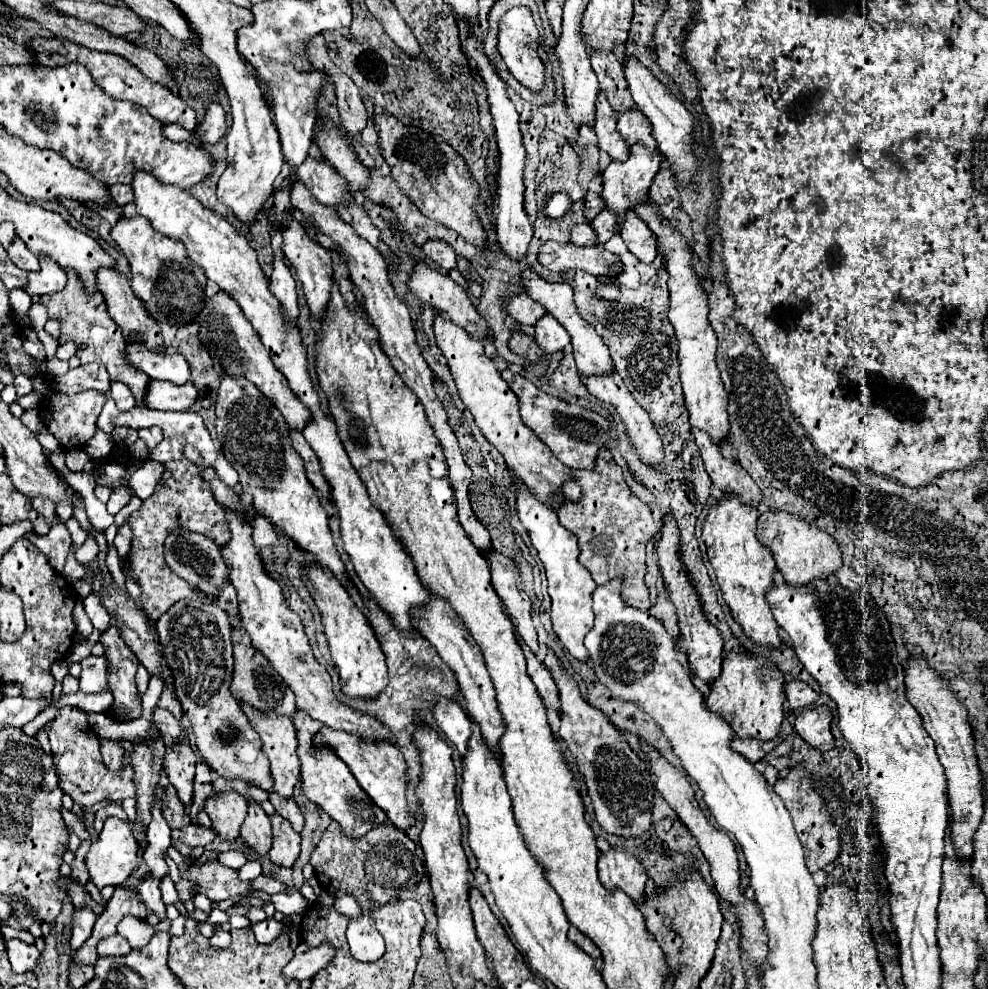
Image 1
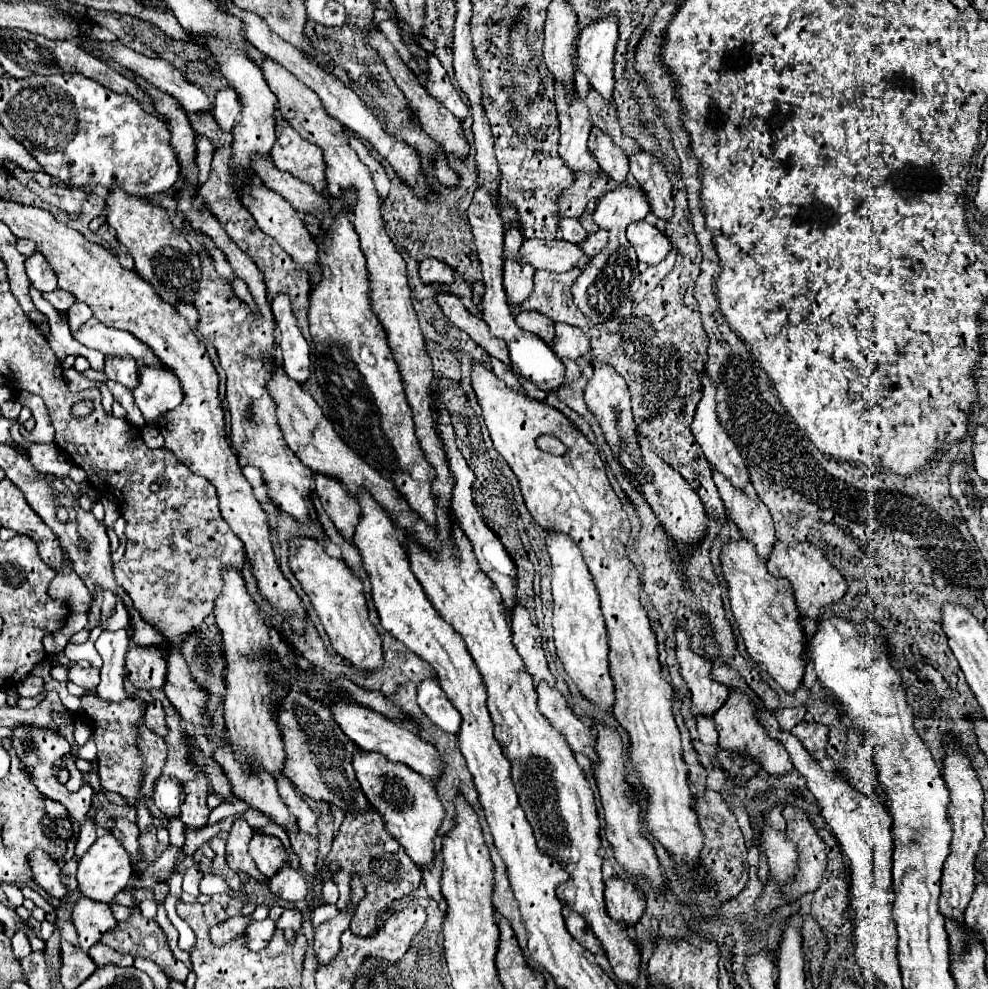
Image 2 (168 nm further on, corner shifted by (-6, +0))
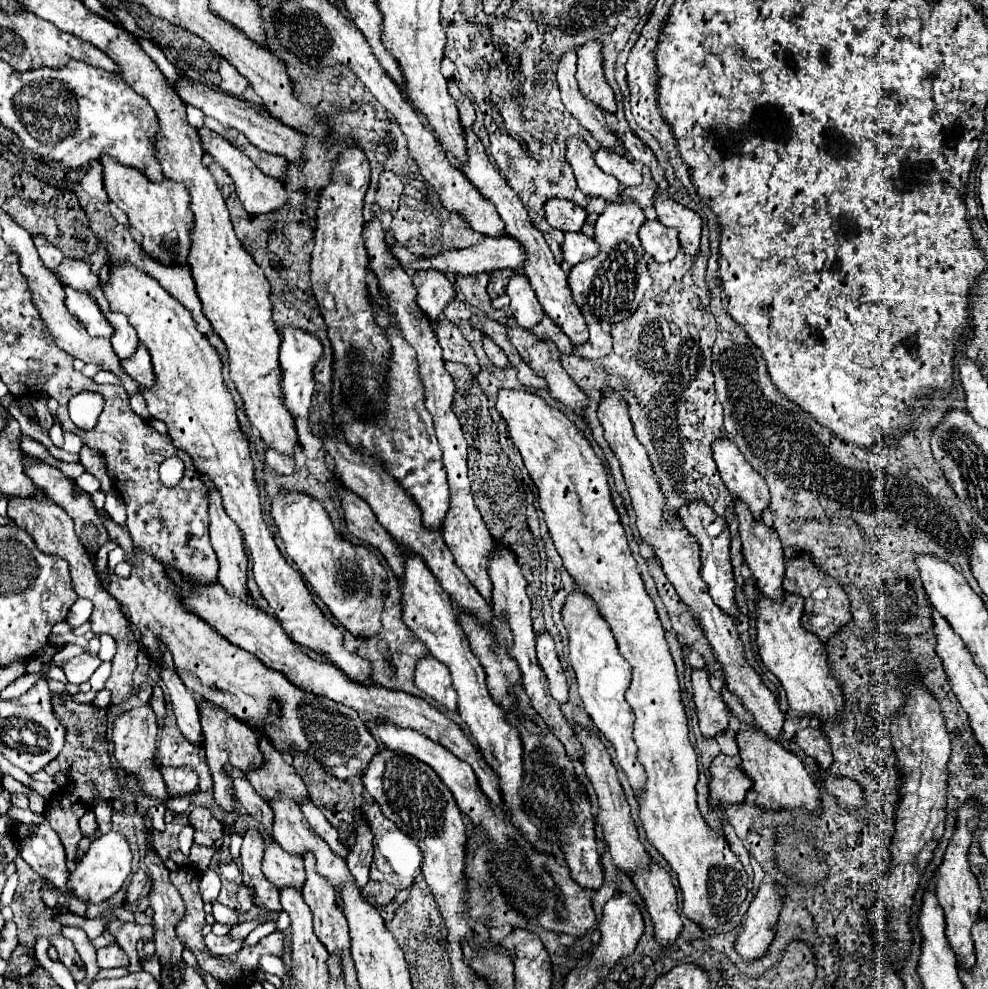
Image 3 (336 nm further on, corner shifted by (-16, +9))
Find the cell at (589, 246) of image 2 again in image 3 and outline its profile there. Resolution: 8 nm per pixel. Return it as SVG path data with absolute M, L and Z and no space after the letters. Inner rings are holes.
M582 231L578 233L566 233L566 241L562 243L562 261L568 263L568 265L576 265L580 261L586 261L590 257L596 257L600 245L596 243L594 237L588 237L584 235Z

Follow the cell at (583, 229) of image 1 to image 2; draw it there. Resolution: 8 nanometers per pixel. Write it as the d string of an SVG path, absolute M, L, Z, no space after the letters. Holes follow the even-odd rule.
M560 218L558 232L562 234L562 240L574 242L574 244L582 242L588 236L588 232L580 226L580 222L576 218Z

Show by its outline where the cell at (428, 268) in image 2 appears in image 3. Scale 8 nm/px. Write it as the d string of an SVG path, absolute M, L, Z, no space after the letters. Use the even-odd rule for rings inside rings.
M440 271L414 273L414 287L418 291L416 303L430 319L436 319L444 305L456 297L454 283L450 283L450 279Z

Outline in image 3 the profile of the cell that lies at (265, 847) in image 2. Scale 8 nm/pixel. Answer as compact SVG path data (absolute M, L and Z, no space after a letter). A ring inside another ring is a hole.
M270 841L264 849L264 861L262 861L264 875L268 881L272 881L278 889L282 887L298 887L304 885L304 863L300 855L288 853L276 845L276 841Z

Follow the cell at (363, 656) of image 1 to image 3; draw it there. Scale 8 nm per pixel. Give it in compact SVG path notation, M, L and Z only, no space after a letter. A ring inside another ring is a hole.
M304 493L280 495L272 501L272 517L280 529L288 557L298 565L314 593L328 605L332 615L354 637L368 639L382 629L382 607L386 589L386 571L372 551L356 547L340 537L324 507Z

